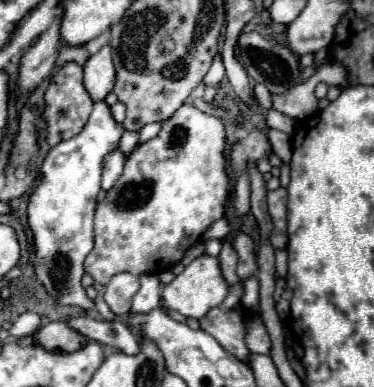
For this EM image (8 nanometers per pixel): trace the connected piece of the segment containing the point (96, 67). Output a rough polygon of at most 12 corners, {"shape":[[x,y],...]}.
{"shape":[[102,47],[84,65],[84,87],[102,101],[114,87],[110,47]]}

